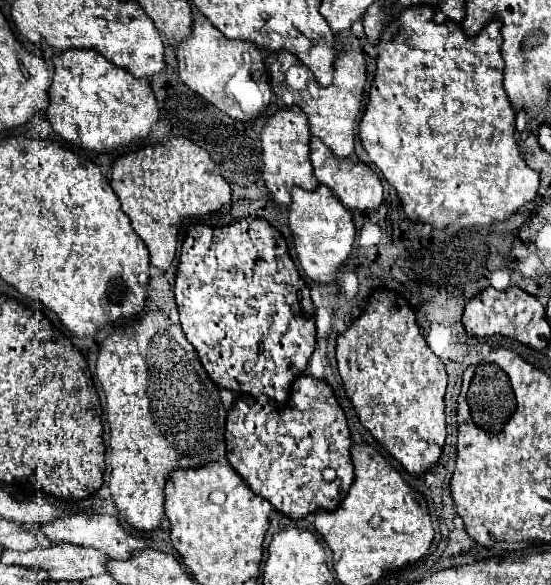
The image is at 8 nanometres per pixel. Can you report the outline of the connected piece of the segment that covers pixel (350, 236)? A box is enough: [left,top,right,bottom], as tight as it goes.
[289,185,355,283]

